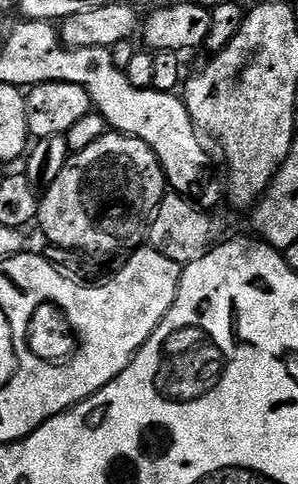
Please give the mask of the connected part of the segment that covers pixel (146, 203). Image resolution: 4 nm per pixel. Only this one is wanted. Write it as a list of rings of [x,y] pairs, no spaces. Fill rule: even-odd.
[[[109,130],[103,138],[99,138],[99,142],[87,146],[87,150],[72,153],[67,166],[63,166],[63,174],[59,174],[59,178],[55,178],[55,182],[44,189],[40,197],[39,225],[42,234],[54,248],[82,254],[113,252],[116,248],[133,250],[146,243],[150,221],[166,193],[165,171],[155,150],[151,150],[151,146],[139,138]]]

